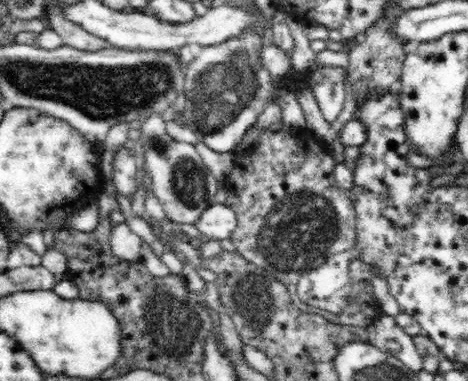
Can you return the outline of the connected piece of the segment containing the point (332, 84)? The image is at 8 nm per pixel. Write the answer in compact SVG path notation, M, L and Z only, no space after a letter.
M322 66L310 73L308 88L314 93L322 115L331 125L337 124L337 117L346 103L344 79L348 71L344 68Z

